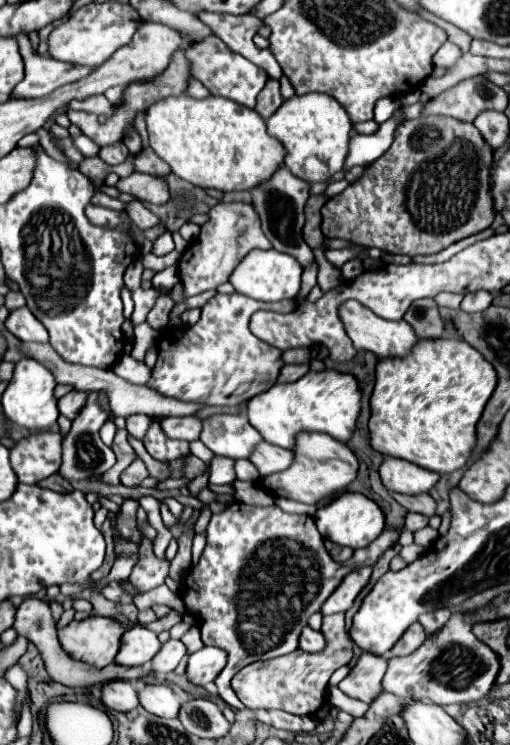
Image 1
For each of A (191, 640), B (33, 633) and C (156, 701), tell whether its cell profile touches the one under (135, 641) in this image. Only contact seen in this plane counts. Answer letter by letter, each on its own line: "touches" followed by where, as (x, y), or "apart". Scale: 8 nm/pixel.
A: apart
B: touches (130, 666)
C: apart

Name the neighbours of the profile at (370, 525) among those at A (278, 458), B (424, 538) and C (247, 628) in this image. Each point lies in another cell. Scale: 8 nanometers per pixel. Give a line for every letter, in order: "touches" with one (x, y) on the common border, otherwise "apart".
A: apart
B: apart
C: touches (317, 528)

